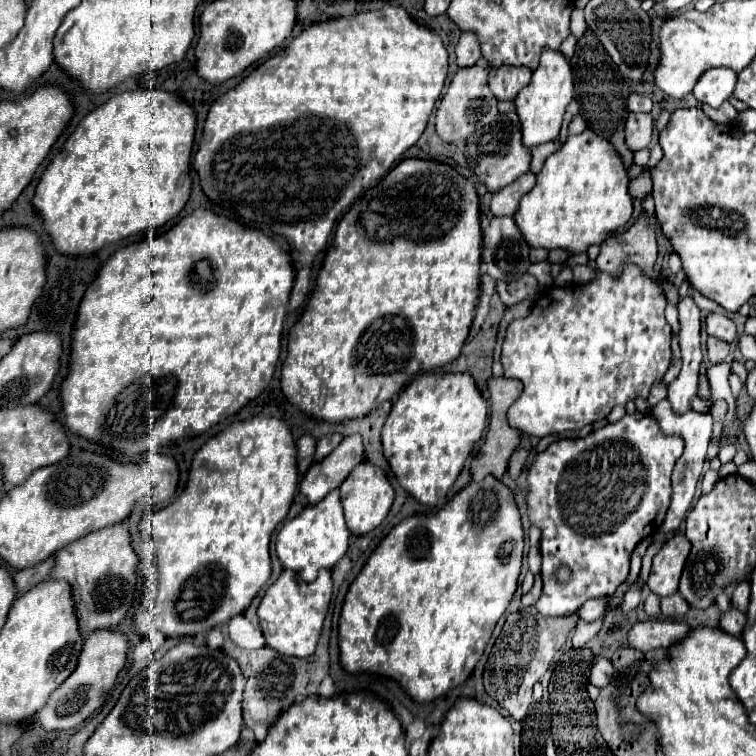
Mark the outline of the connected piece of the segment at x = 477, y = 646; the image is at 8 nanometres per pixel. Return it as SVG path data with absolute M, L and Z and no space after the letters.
M487 476L483 482L469 482L459 494L455 494L433 516L431 514L415 514L415 516L409 516L409 518L401 520L381 540L381 544L373 550L367 564L363 566L359 576L353 580L353 584L351 584L347 596L345 596L345 604L343 604L343 612L341 612L341 620L339 620L339 648L341 648L343 668L347 672L375 672L375 674L391 676L417 702L431 702L431 700L447 694L451 688L461 686L471 676L475 664L483 656L485 644L491 638L491 634L495 630L495 624L499 622L499 618L507 610L507 606L509 606L509 602L511 602L511 598L513 598L513 594L517 590L517 578L519 578L519 572L521 572L523 546L525 546L523 538L525 538L525 530L523 530L523 524L521 524L521 514L519 514L515 494L513 494L513 490L509 486L505 486L495 476Z

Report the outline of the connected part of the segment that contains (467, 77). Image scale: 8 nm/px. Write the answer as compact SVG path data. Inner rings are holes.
M481 58L475 66L469 68L461 68L451 84L449 90L445 94L445 98L439 104L437 116L435 116L435 128L437 134L441 136L441 140L445 142L457 142L457 140L467 140L475 130L487 126L487 122L493 122L495 116L499 114L499 100L491 94L489 84L487 84L487 76L489 76L489 68L487 60Z

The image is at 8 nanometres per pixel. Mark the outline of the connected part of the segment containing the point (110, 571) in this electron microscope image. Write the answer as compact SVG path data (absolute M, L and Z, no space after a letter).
M115 524L103 530L91 532L55 554L57 564L53 568L55 580L67 580L71 584L75 614L81 634L91 634L101 628L115 628L129 612L137 592L137 566L139 556L131 546L131 534L127 526Z

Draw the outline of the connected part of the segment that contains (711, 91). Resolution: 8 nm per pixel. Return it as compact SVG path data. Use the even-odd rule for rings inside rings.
M711 68L699 78L693 94L699 102L707 102L709 106L719 108L731 96L735 88L735 78L737 78L735 70Z

